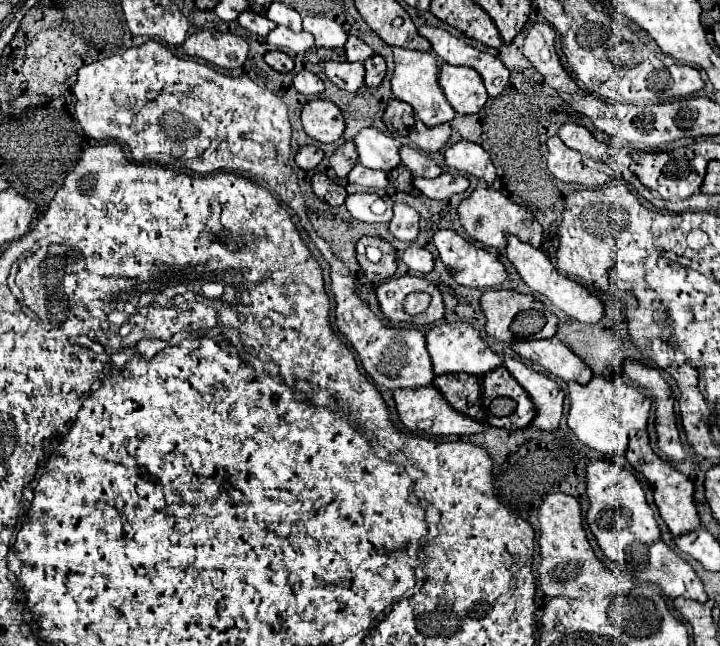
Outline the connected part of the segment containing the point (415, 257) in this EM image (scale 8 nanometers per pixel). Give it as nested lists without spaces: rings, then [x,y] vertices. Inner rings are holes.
[[[412,243],[404,255],[402,255],[402,261],[416,273],[430,273],[434,269],[434,257],[428,249]]]

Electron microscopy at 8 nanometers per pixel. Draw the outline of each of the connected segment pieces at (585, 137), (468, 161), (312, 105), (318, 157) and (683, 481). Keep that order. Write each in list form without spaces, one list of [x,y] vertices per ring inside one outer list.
[[[566,123],[566,125],[560,127],[558,135],[560,135],[560,139],[564,141],[566,147],[570,147],[570,149],[574,149],[578,153],[584,153],[584,155],[588,155],[588,157],[592,157],[596,161],[608,161],[612,157],[610,147],[606,143],[596,141],[592,137],[592,133],[582,125]]]
[[[458,141],[450,149],[446,149],[444,157],[450,169],[482,179],[486,181],[486,185],[492,185],[496,179],[496,169],[492,165],[490,155],[472,141]]]
[[[312,99],[304,105],[302,125],[306,135],[320,143],[338,141],[346,129],[342,111],[326,99]]]
[[[306,145],[306,147],[300,147],[300,151],[296,153],[296,165],[304,171],[310,171],[310,169],[316,169],[322,161],[324,153],[320,151],[320,147],[316,145]]]
[[[646,431],[636,433],[636,435],[630,437],[630,447],[628,447],[626,457],[628,457],[630,465],[648,479],[648,483],[650,483],[650,487],[654,491],[654,501],[656,501],[656,505],[660,509],[660,517],[670,527],[672,535],[688,533],[690,529],[696,529],[700,525],[698,509],[696,509],[696,503],[694,503],[694,483],[684,473],[680,473],[676,467],[672,467],[670,463],[666,463],[664,459],[660,459],[652,451]]]

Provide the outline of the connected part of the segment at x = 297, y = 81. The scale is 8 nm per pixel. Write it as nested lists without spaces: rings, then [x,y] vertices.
[[[300,71],[294,77],[294,87],[304,95],[320,95],[324,91],[324,81],[310,71]]]

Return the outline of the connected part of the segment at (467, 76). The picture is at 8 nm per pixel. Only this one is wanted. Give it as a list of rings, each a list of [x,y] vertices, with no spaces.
[[[444,63],[440,67],[440,87],[460,115],[478,113],[488,99],[482,77],[472,67],[452,67]]]

